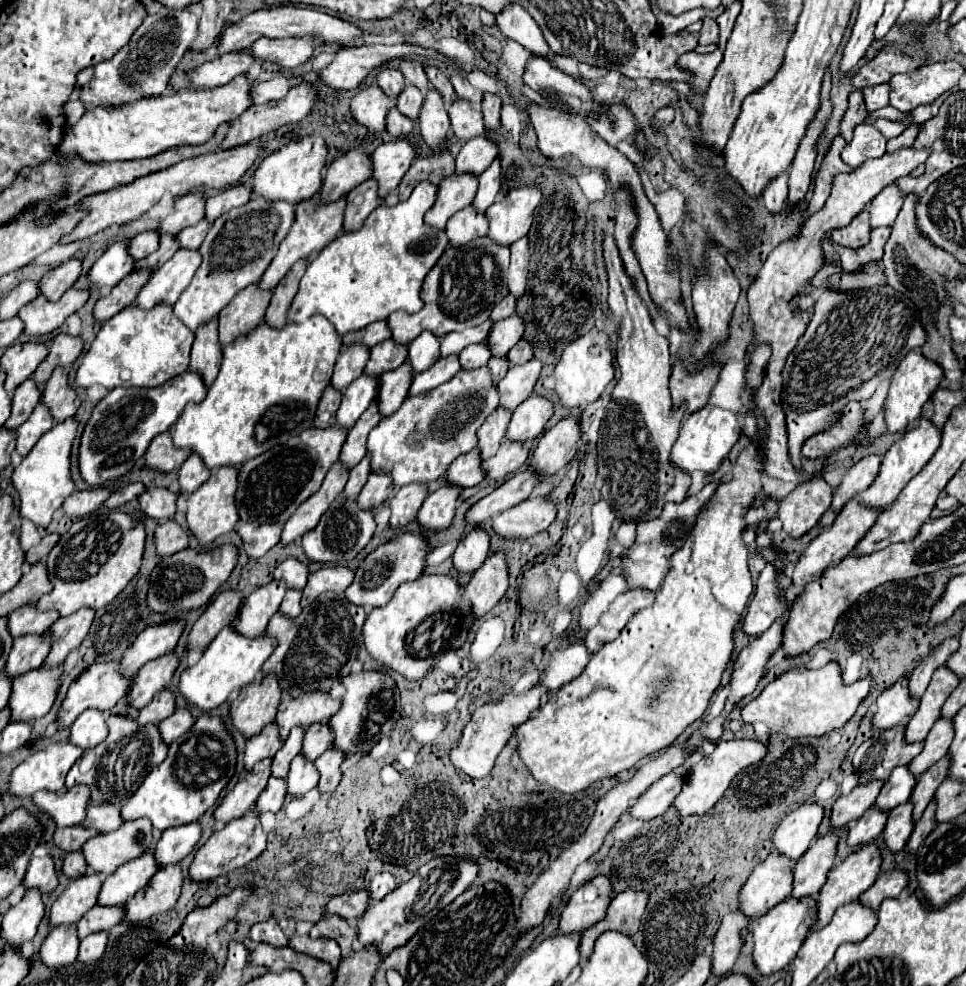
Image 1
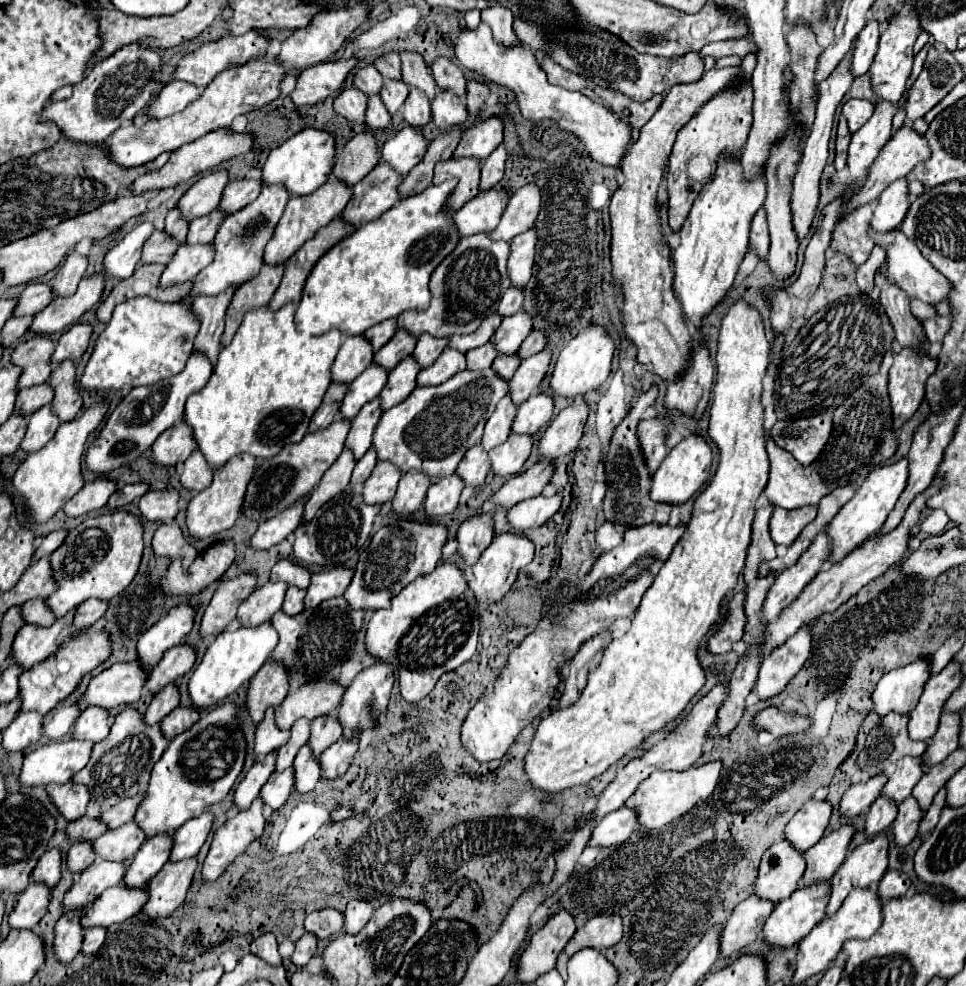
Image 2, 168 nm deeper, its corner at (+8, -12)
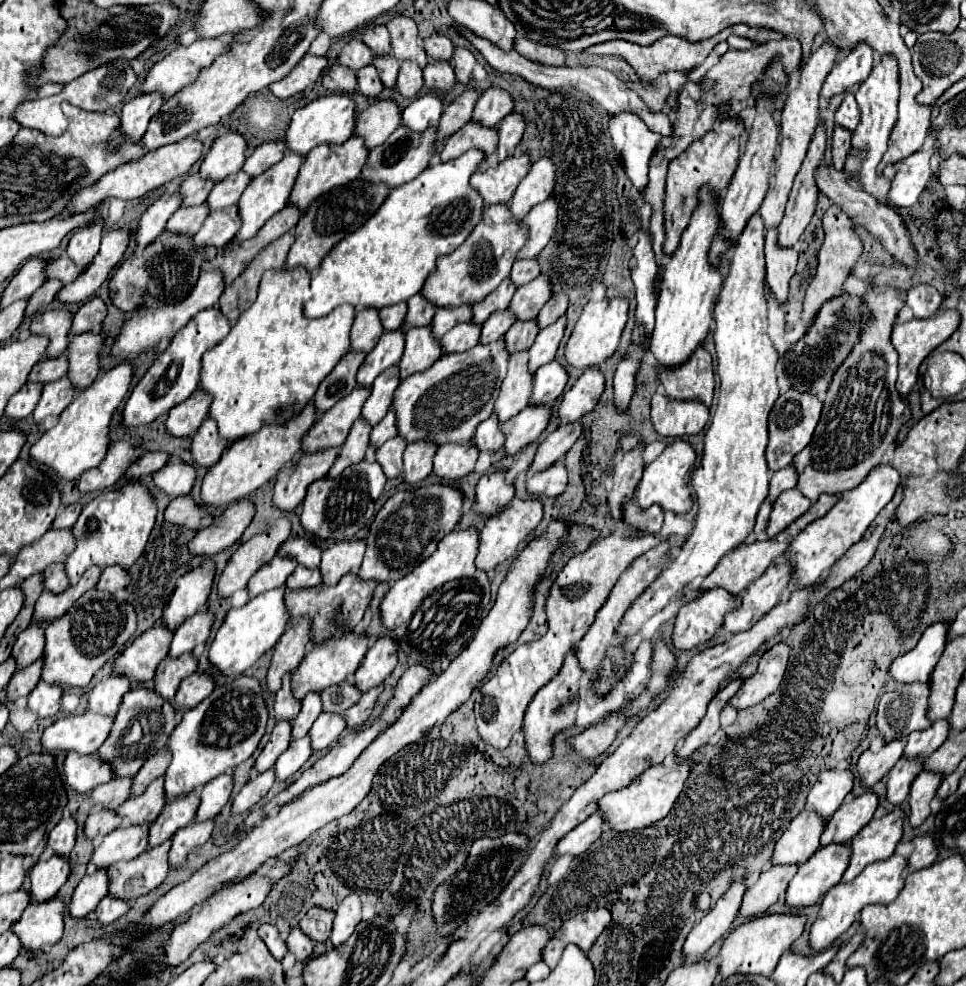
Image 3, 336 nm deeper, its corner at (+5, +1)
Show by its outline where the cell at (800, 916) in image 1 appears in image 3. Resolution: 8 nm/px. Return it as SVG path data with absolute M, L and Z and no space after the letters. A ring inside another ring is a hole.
M849 843L819 847L809 861L799 865L787 889L787 903L791 907L807 907L823 899L823 895L841 881L849 865L849 855Z

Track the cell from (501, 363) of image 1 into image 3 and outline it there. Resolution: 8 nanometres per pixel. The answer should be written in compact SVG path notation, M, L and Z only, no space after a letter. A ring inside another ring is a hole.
M515 321L511 325L511 329L505 333L505 343L507 343L509 353L529 349L533 345L537 333L539 333L537 321Z

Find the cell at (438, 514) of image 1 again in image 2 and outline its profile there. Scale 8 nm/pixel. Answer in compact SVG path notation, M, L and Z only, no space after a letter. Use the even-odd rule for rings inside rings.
M456 474L446 476L440 482L432 484L428 488L428 496L424 502L426 514L432 518L442 518L442 516L452 514L458 508L462 488L464 488L464 484Z

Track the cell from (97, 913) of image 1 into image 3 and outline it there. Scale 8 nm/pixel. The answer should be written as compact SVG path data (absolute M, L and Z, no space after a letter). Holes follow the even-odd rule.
M169 843L143 851L137 859L119 861L109 867L109 893L119 899L135 901L141 895L157 889L169 871Z

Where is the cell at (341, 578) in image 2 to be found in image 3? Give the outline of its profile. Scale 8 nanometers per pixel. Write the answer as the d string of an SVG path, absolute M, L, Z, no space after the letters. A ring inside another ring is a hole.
M351 539L351 541L337 541L331 547L323 551L321 559L321 573L325 585L335 585L343 575L359 569L365 553L365 541L363 539Z

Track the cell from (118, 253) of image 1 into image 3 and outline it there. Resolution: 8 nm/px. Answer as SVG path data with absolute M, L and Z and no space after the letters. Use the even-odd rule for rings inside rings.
M179 191L175 193L165 193L161 195L141 217L139 221L139 229L137 229L137 245L139 247L147 247L157 235L163 233L167 221L171 219L171 215L181 207L181 195Z

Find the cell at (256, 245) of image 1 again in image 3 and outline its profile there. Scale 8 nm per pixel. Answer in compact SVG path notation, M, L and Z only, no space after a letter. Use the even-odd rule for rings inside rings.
M285 155L279 163L275 163L273 167L269 167L267 171L263 171L261 175L257 175L251 181L251 185L243 191L243 195L239 199L239 215L241 215L243 225L241 225L239 233L235 235L235 239L239 239L239 241L251 239L263 227L263 223L267 219L271 219L275 213L279 213L287 205L287 199L289 199L291 189L295 185L301 163L303 163L301 155Z

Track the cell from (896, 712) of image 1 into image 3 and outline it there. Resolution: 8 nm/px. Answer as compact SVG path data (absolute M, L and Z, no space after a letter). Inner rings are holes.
M933 623L931 627L927 627L917 647L909 651L907 655L897 657L893 661L891 671L889 671L891 677L899 683L915 683L915 681L925 683L925 679L929 681L933 667L937 665L945 649L947 631L949 631L947 623Z

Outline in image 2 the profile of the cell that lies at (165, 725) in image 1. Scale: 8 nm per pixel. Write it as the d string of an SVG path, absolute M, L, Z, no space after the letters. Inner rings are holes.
M174 708L166 716L166 720L162 720L160 730L162 730L164 738L172 740L172 738L184 734L186 730L190 730L194 726L194 722L198 722L198 718L200 718L200 714L194 708Z

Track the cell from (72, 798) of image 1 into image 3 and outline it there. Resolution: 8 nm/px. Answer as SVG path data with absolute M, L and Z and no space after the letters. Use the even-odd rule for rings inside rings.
M69 751L65 759L65 777L67 783L79 791L87 793L95 789L101 783L107 783L113 779L113 767L111 763L105 763L97 753L93 755L77 755Z

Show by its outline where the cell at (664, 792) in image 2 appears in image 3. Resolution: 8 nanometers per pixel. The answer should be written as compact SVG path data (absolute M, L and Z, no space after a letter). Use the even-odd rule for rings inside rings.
M687 761L673 763L673 765L655 765L655 767L649 767L637 779L633 779L633 783L629 787L605 795L601 799L601 803L597 805L597 809L603 815L603 819L609 825L609 829L615 829L615 831L633 831L633 829L649 827L649 825L661 821L671 811L673 803L677 801L679 793L683 791L683 785L687 781L689 769L691 769L691 763L687 763Z

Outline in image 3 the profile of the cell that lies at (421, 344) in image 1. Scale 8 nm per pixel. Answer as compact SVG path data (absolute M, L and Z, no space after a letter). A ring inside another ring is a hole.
M443 307L443 309L437 309L437 313L433 317L433 325L431 325L435 337L441 339L457 323L469 321L471 315L473 315L471 307Z

